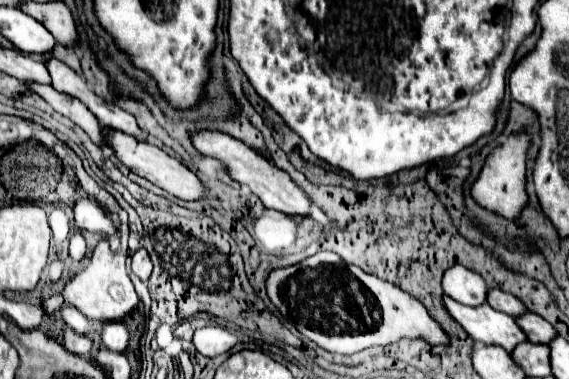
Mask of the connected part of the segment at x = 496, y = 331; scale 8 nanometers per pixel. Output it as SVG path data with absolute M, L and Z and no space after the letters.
M444 296L444 304L446 304L448 312L452 314L452 318L456 322L460 322L462 328L476 342L496 344L496 346L502 346L508 352L512 352L516 348L516 344L528 340L524 330L516 324L516 318L512 318L504 312L496 312L488 304L474 308L474 306L458 304L456 300L452 300L448 296Z

